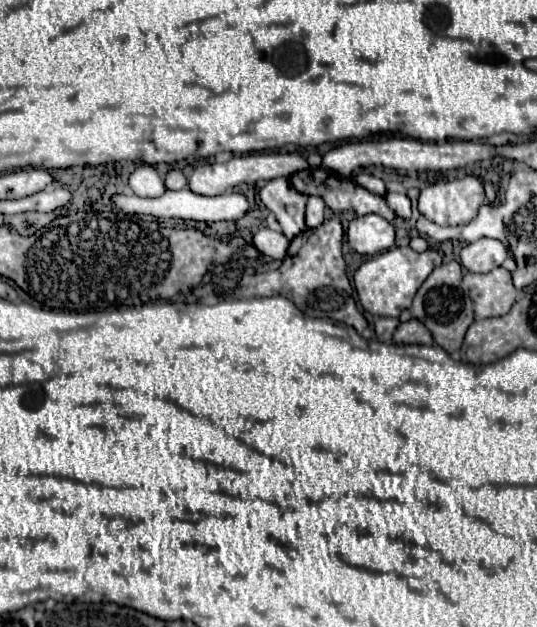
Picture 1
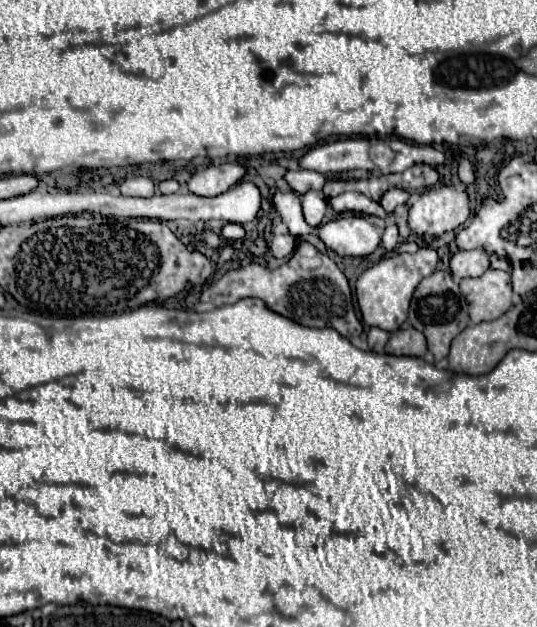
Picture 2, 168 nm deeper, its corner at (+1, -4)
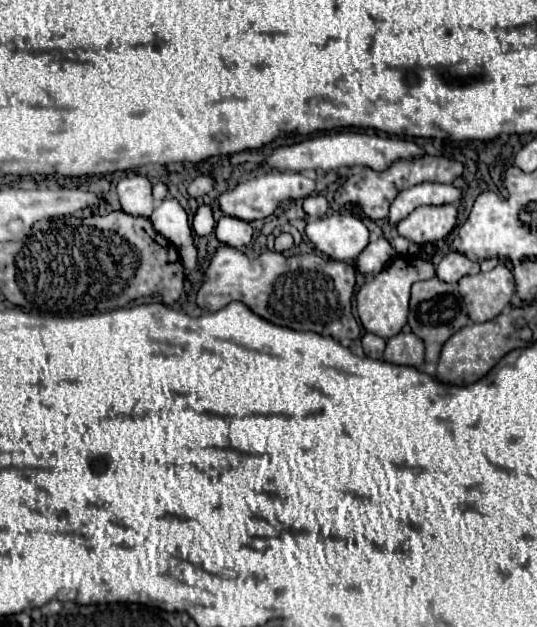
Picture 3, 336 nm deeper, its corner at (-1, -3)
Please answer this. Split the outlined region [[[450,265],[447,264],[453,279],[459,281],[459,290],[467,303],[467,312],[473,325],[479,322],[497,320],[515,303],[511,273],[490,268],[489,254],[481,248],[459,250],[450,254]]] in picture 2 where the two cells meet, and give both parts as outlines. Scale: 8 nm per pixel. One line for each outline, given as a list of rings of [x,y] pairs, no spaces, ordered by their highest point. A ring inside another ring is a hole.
[[[482,247],[468,251],[459,250],[448,257],[451,257],[450,265],[447,264],[449,273],[458,281],[467,277],[481,276],[491,266],[489,254]]]
[[[489,268],[477,277],[467,277],[459,281],[459,290],[467,303],[467,312],[473,325],[479,322],[497,320],[515,303],[511,273]]]

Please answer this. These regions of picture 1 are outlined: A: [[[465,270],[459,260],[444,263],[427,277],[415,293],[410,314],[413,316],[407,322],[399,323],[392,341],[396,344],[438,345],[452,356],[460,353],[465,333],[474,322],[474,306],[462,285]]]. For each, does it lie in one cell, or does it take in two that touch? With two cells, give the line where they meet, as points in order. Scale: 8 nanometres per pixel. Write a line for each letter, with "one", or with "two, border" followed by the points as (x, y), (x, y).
A: two, border (413, 317), (420, 319), (424, 323), (435, 343)

